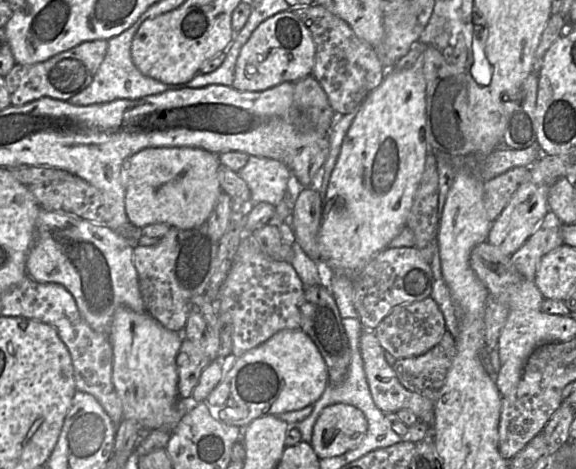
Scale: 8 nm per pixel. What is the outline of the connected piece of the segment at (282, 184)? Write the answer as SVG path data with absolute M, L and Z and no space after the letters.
M250 155L238 174L250 189L252 206L259 202L278 205L284 198L291 177L291 171L284 163L254 155Z

